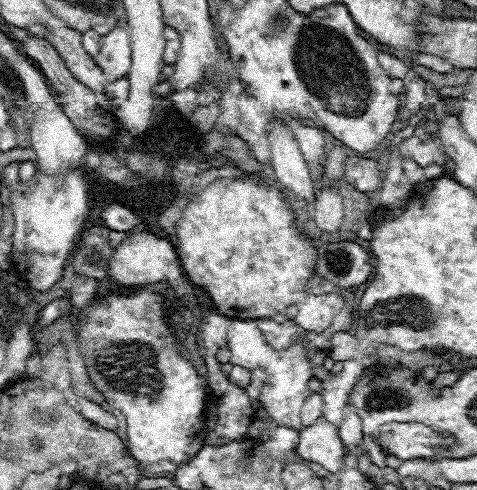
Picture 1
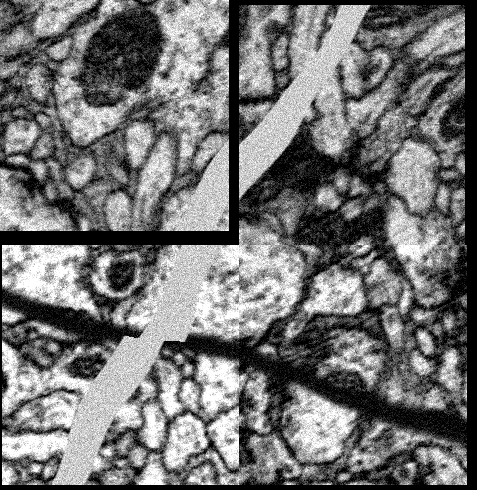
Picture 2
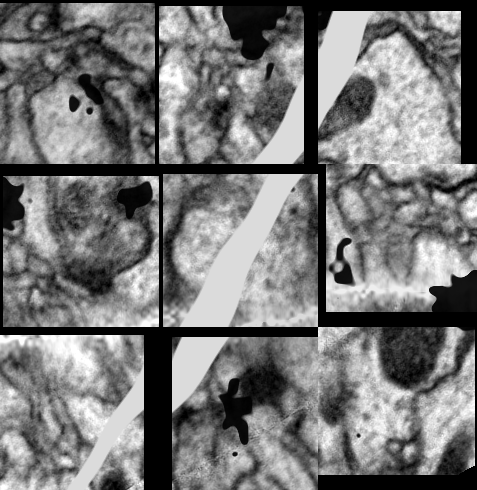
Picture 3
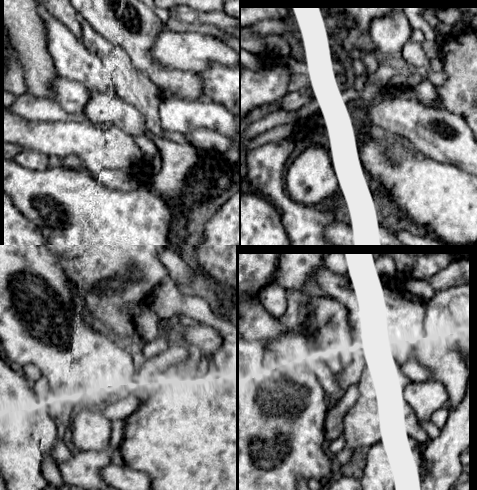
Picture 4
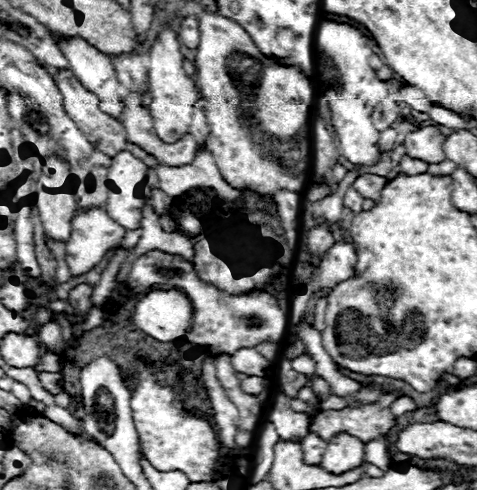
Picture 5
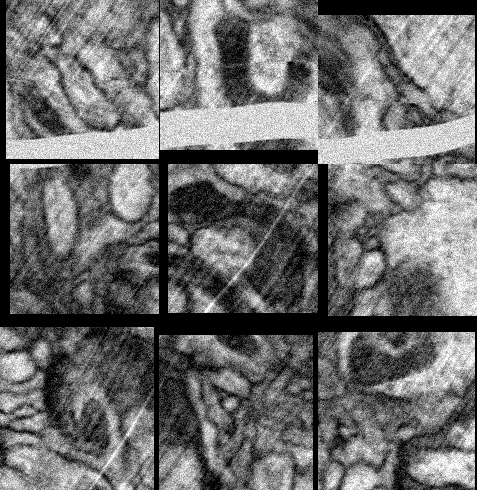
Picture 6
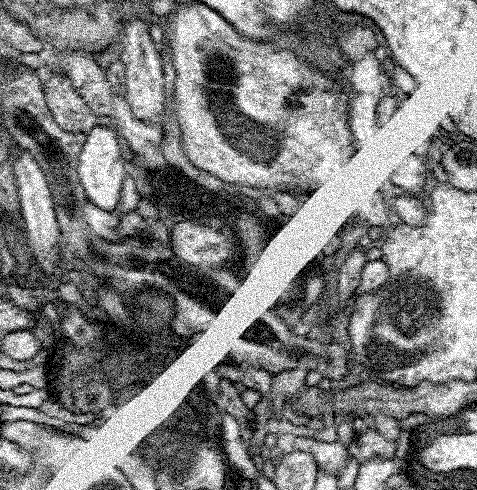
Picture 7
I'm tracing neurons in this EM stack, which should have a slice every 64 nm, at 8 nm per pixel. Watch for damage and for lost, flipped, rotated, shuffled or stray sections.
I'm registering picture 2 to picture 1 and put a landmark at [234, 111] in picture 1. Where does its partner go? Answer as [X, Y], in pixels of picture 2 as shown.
[216, 105]

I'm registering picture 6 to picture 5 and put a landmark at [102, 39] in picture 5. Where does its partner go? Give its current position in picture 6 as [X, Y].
[97, 15]

